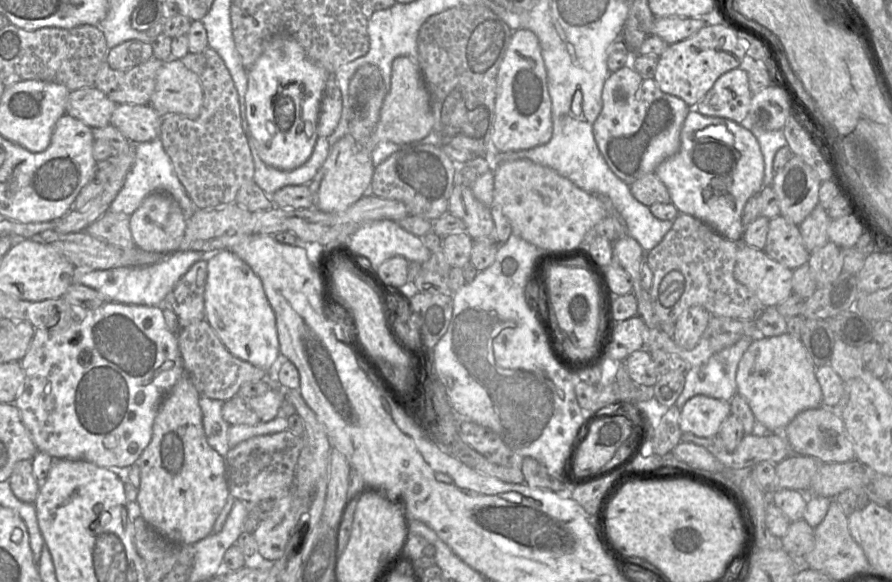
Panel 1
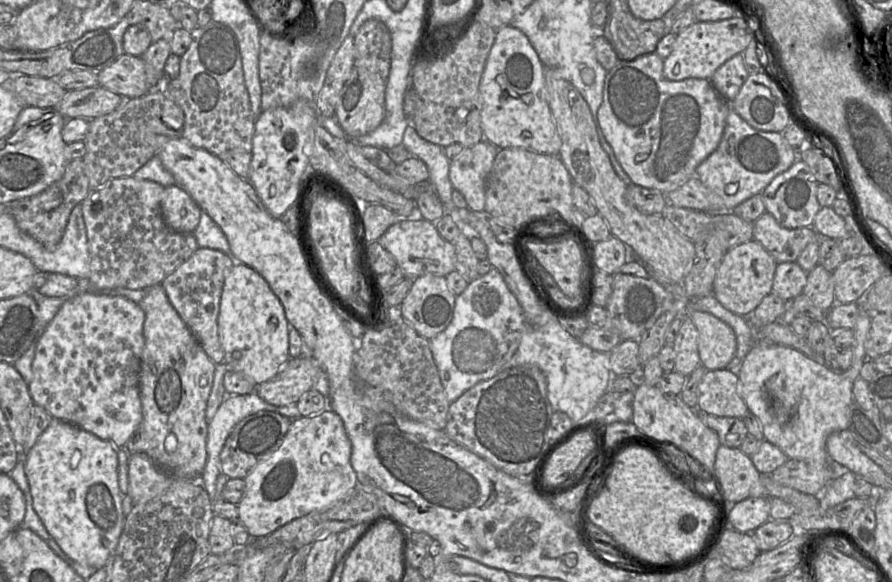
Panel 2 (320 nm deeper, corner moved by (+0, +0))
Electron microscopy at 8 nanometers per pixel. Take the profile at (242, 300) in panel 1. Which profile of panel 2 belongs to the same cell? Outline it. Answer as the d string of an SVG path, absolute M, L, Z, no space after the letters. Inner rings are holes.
M235 263L225 276L217 325L228 370L241 373L255 385L273 379L290 359L290 325L283 305L265 279L243 263Z

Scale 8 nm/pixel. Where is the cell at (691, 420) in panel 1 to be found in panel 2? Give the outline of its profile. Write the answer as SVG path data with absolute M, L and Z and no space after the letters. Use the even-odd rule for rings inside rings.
M728 369L706 370L698 386L695 409L701 414L743 419L749 412L740 391L740 381Z

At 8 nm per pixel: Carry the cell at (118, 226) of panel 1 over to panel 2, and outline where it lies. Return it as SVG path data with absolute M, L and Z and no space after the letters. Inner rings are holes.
M133 176L114 178L97 189L91 189L80 203L90 254L90 273L87 282L92 290L111 288L139 290L161 284L199 248L193 233L176 232L166 225L160 208L164 188L159 183L136 180ZM95 204L99 204L99 211L93 210Z

